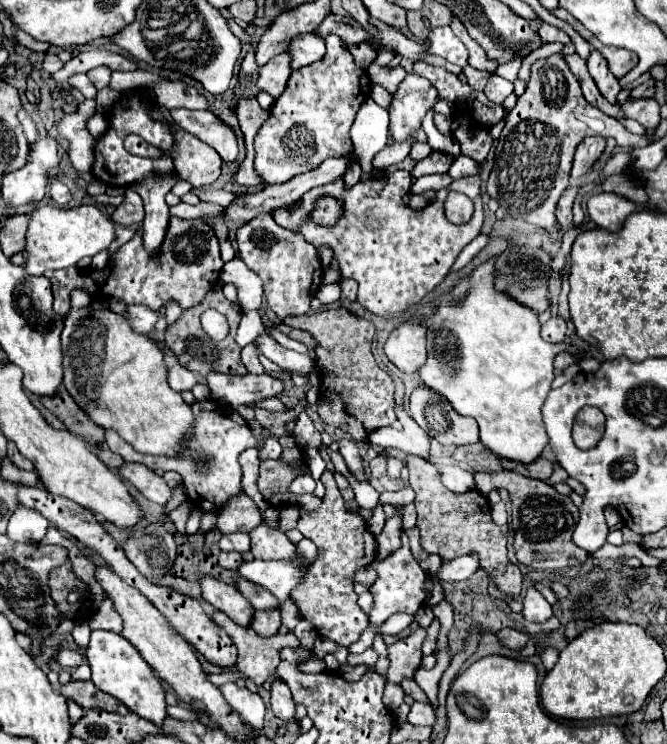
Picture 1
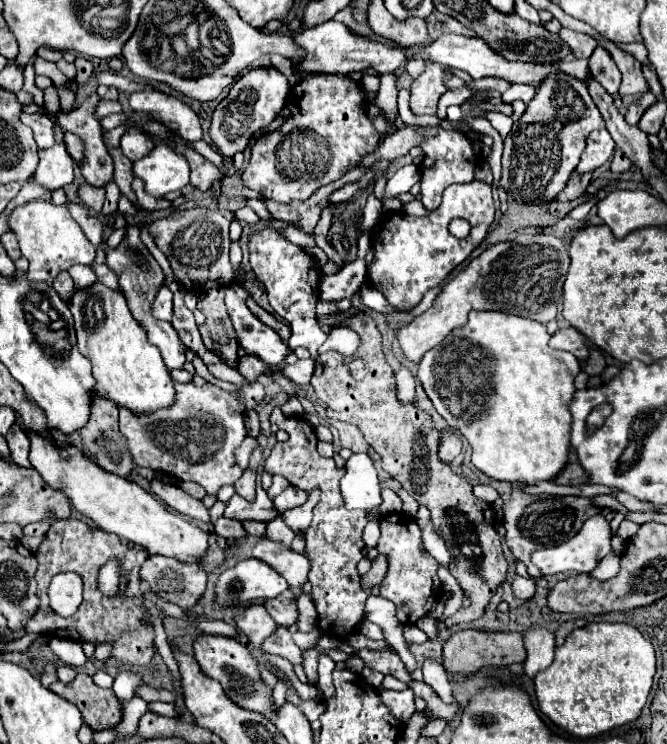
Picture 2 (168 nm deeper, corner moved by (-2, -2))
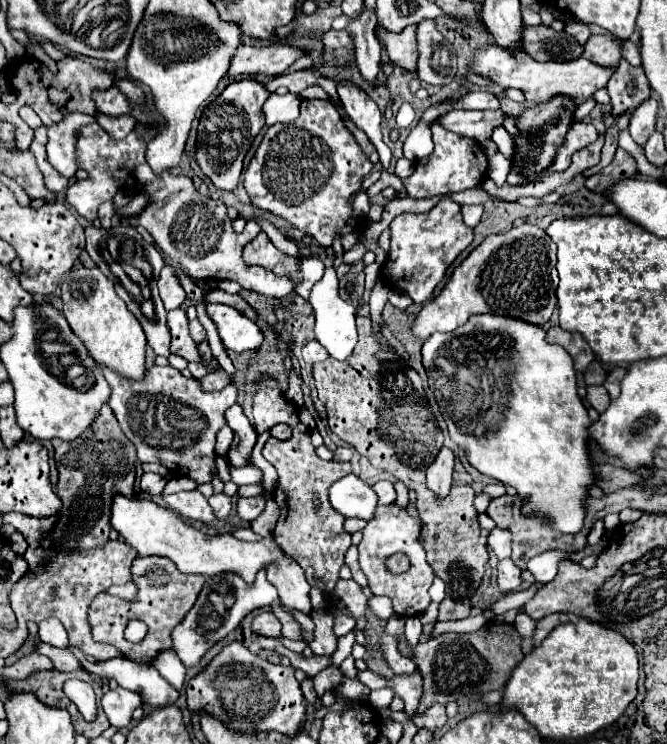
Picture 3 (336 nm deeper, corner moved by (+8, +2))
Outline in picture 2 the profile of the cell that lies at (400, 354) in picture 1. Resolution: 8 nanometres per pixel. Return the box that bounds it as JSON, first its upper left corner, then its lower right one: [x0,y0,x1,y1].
[396,234,568,362]

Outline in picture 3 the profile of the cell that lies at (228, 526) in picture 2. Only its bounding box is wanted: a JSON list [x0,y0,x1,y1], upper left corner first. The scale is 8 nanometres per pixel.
[208,494,230,522]

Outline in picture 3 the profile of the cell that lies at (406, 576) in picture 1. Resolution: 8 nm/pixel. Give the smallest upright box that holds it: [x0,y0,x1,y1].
[358,504,436,616]

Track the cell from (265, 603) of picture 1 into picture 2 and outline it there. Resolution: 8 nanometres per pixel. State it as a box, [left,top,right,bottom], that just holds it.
[264,590,298,626]

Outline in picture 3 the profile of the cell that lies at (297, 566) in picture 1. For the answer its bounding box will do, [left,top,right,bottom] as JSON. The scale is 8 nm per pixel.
[172,570,278,666]

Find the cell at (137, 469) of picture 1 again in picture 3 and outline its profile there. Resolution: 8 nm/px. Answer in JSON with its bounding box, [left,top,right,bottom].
[164,490,214,524]

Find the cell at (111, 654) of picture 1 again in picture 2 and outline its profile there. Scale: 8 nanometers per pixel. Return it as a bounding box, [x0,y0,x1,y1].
[114,672,140,700]

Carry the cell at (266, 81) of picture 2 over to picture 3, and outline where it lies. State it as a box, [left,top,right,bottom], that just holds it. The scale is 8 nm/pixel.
[196,78,270,190]

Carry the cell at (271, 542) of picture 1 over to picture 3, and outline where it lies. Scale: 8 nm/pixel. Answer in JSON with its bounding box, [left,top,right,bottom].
[266,556,310,614]

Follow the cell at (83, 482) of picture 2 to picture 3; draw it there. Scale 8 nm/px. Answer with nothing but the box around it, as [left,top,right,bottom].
[110,496,280,582]

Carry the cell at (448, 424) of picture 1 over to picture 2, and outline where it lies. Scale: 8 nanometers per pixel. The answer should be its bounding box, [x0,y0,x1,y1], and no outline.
[440,430,462,464]

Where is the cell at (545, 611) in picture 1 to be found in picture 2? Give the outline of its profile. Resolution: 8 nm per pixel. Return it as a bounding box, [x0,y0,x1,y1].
[512,576,536,600]

